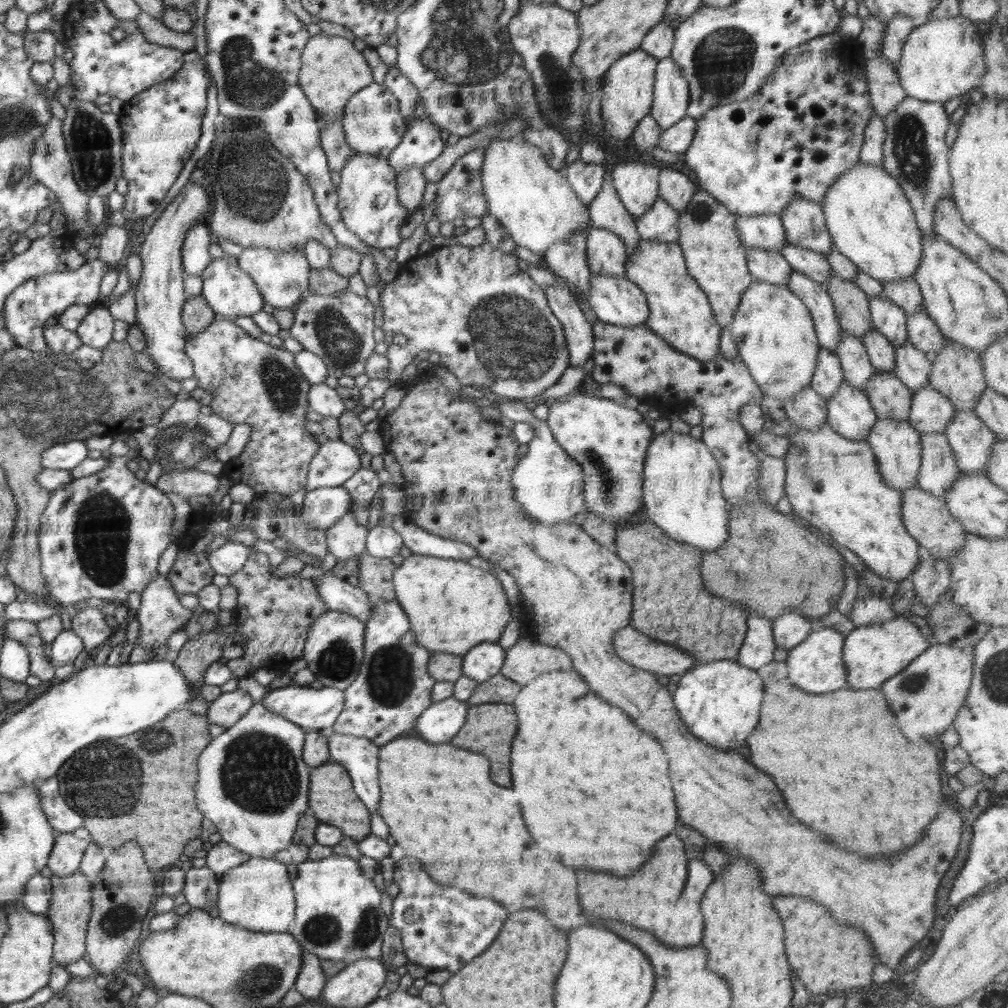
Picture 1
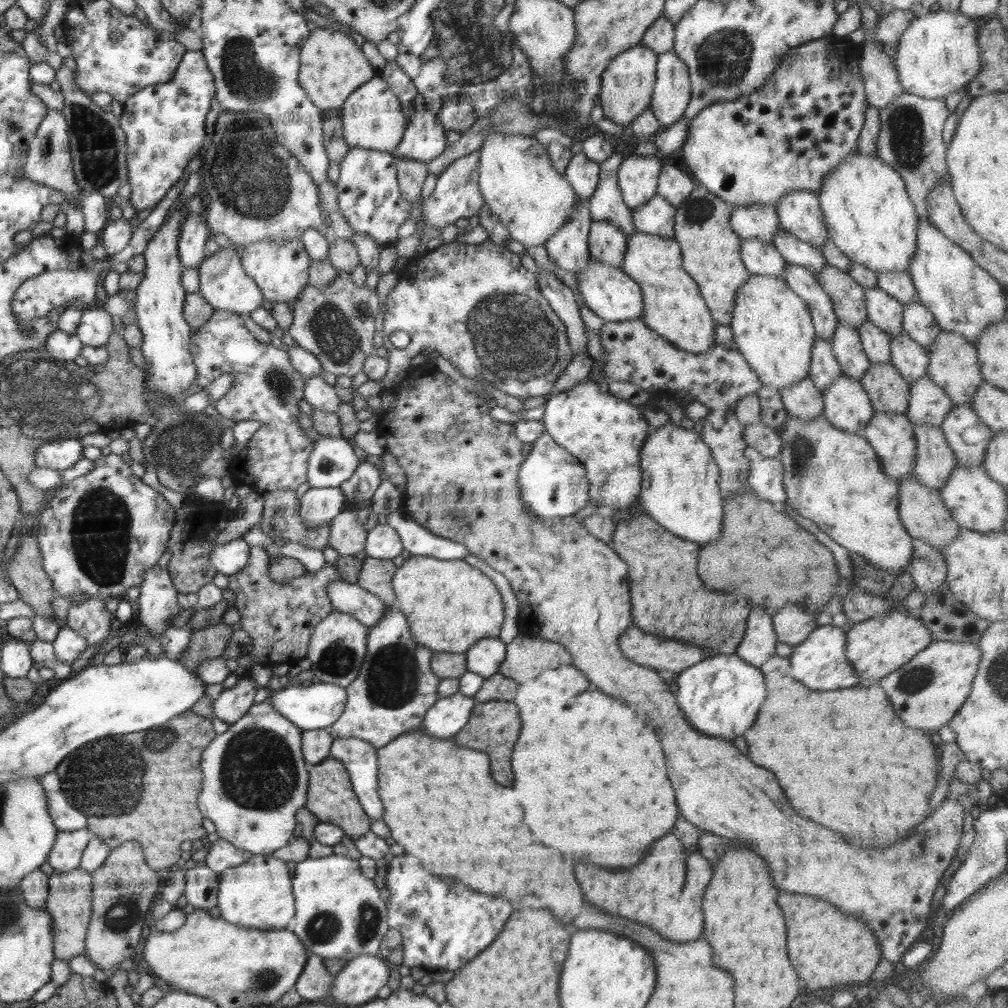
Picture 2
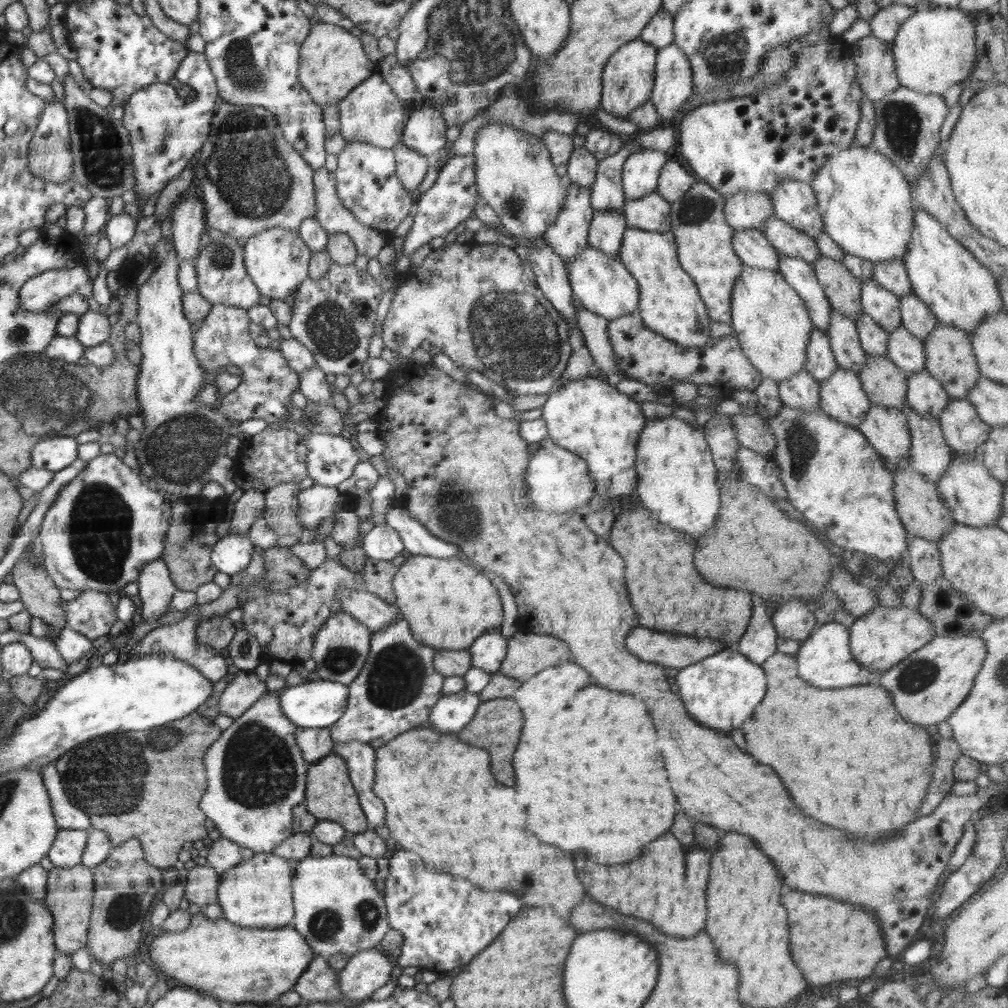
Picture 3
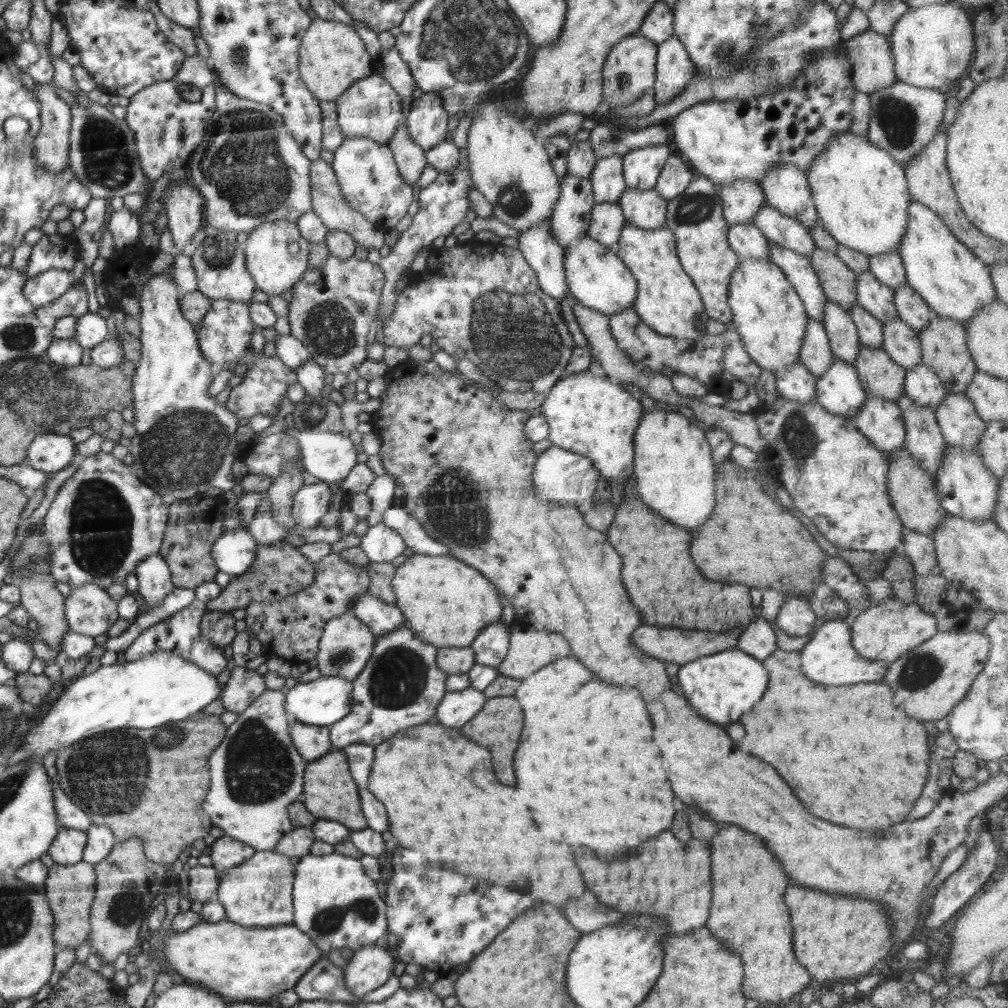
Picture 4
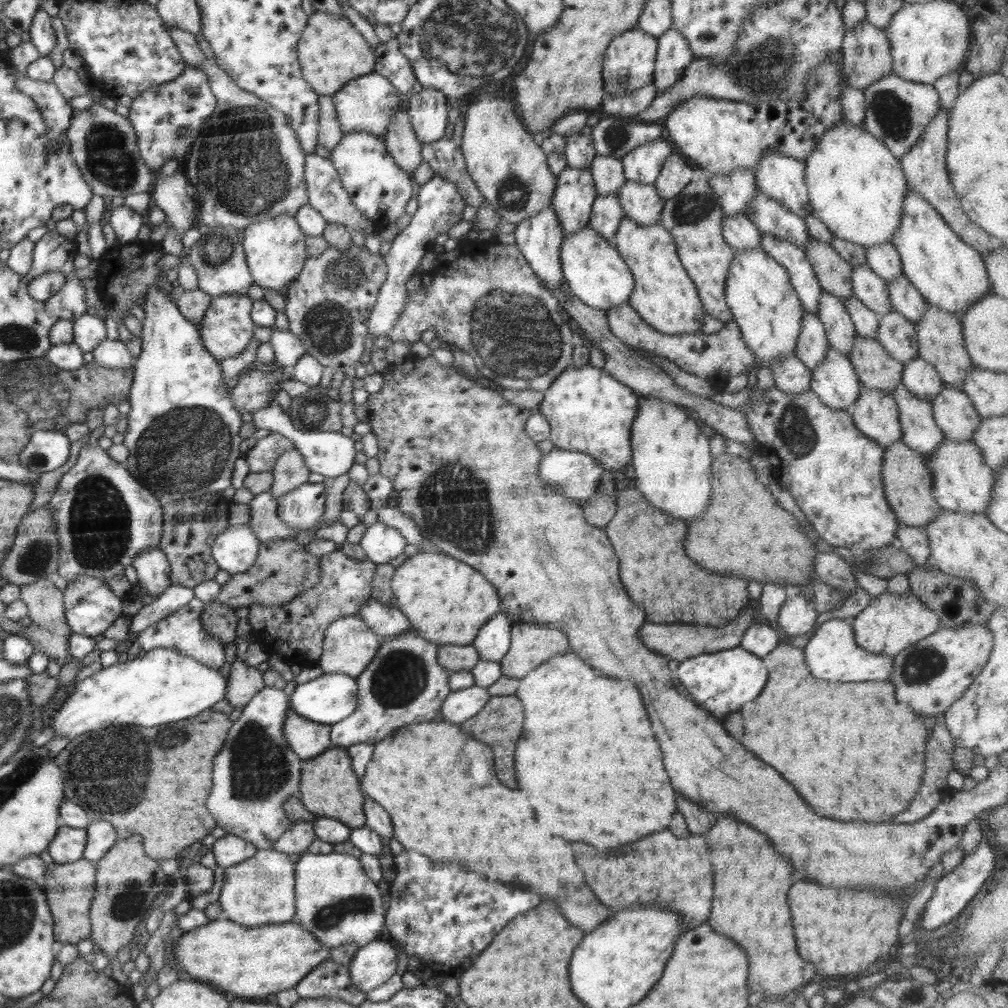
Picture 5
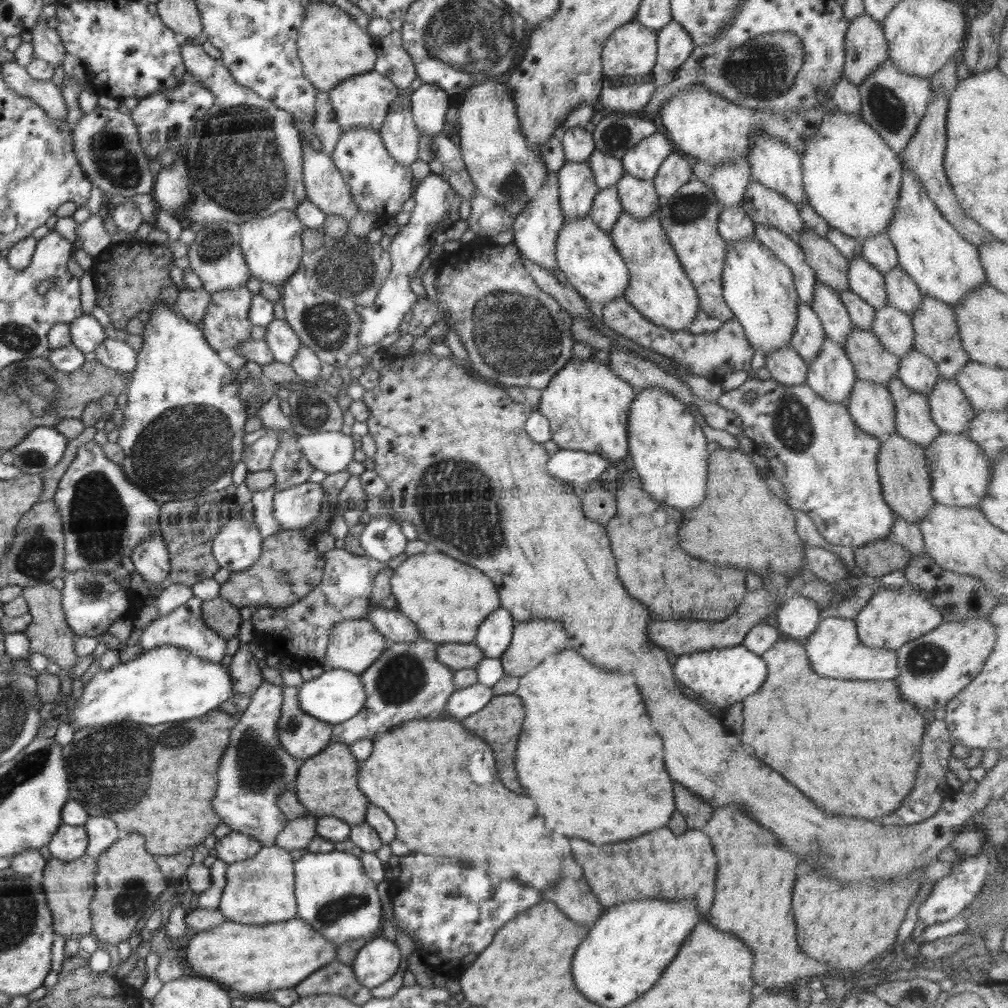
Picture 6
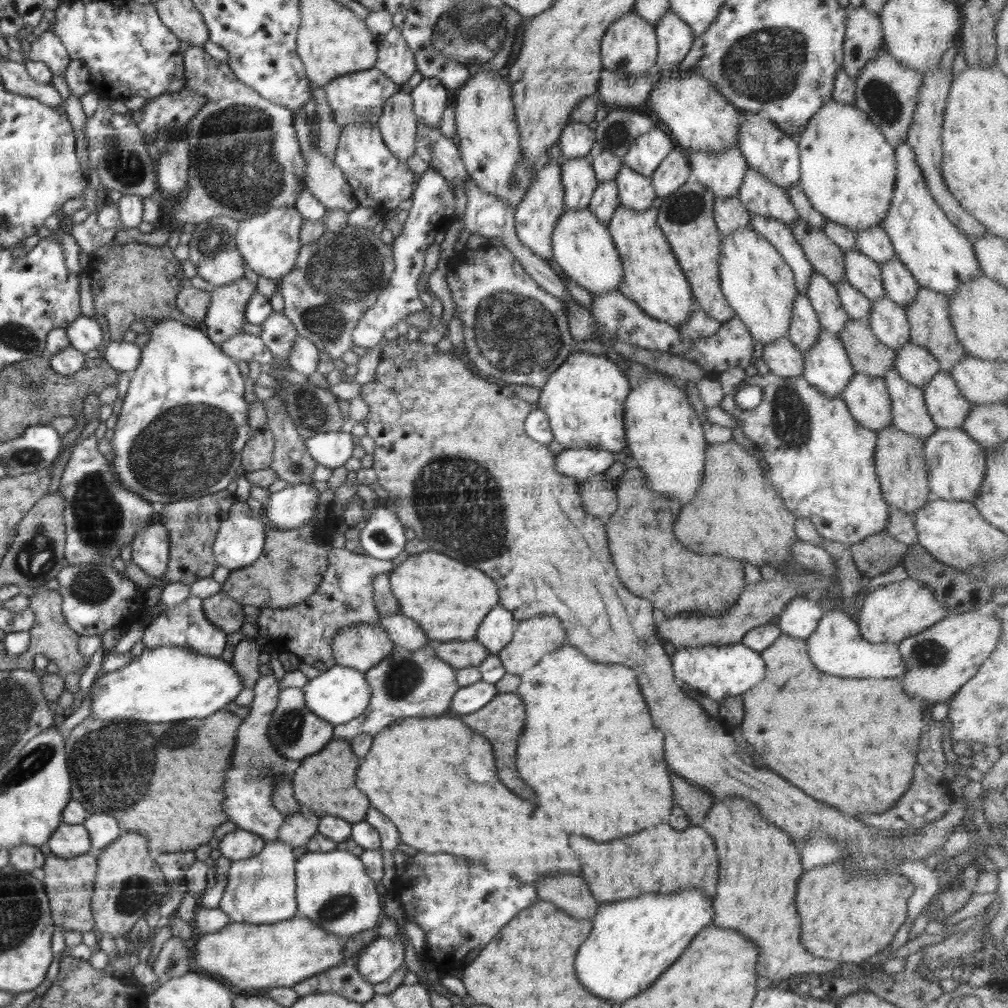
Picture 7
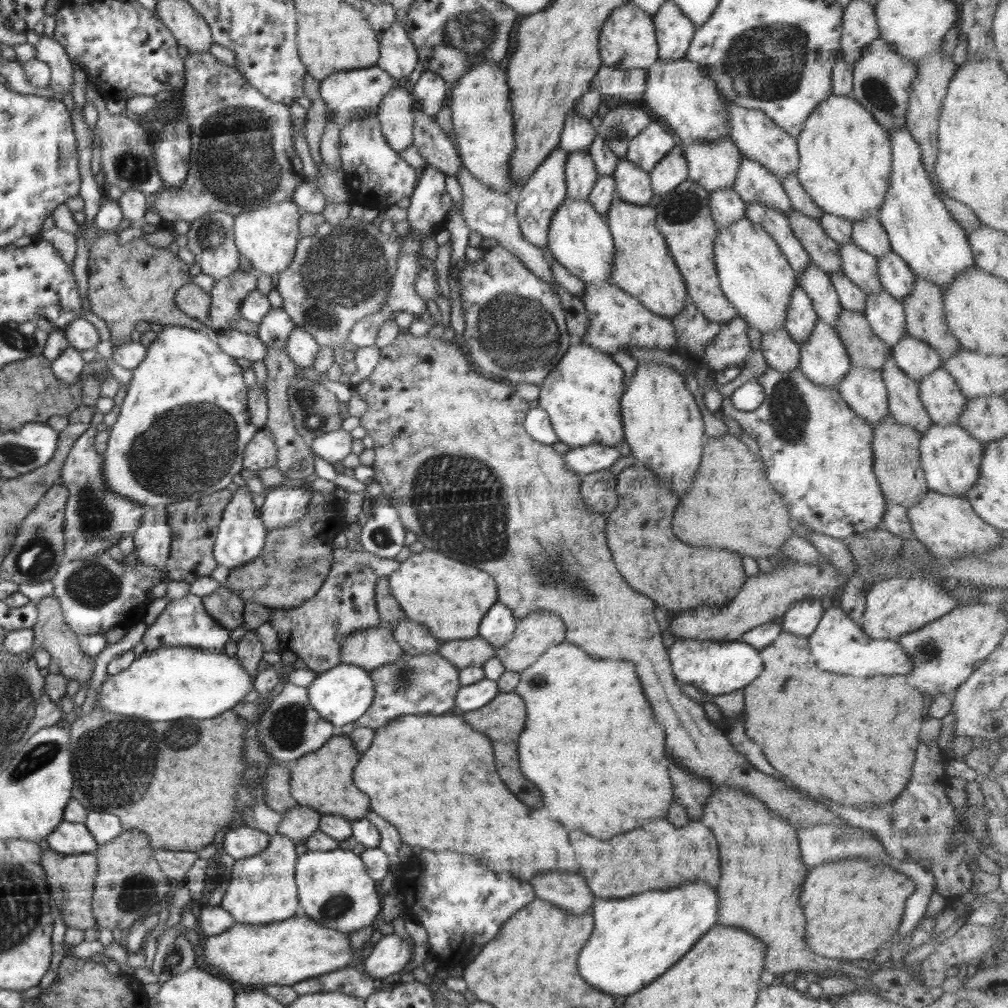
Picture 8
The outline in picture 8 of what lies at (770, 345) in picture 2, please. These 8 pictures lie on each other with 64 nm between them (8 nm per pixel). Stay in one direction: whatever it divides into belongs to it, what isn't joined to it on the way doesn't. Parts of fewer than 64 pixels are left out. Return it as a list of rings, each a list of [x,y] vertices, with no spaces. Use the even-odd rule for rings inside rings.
[[[745,216],[730,226],[719,227],[714,239],[714,254],[720,288],[738,311],[737,316],[762,335],[784,328],[797,280],[787,258],[771,235]]]

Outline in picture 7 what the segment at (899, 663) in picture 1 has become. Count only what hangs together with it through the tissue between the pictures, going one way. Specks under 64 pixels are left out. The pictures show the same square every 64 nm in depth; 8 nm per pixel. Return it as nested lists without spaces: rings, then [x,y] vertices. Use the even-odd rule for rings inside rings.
[[[908,578],[878,586],[868,593],[856,616],[856,621],[864,640],[898,645],[905,638],[920,634],[920,631],[940,622],[947,615],[947,606],[936,600],[936,596],[927,586]]]

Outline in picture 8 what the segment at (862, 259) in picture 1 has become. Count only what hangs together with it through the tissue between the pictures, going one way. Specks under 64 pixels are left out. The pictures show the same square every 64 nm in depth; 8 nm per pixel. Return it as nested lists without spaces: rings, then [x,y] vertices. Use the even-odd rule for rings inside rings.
[[[832,94],[818,104],[796,139],[799,154],[797,177],[818,208],[824,213],[845,217],[851,223],[878,214],[884,204],[892,172],[891,140],[885,128],[852,95]]]

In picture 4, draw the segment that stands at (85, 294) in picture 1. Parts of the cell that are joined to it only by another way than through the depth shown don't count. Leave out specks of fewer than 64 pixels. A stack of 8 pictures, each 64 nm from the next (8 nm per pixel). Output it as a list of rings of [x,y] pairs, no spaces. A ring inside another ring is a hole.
[[[82,259],[76,261],[74,269],[48,269],[46,272],[28,280],[24,295],[34,306],[46,306],[62,296],[73,284],[83,283],[82,275],[86,270]]]

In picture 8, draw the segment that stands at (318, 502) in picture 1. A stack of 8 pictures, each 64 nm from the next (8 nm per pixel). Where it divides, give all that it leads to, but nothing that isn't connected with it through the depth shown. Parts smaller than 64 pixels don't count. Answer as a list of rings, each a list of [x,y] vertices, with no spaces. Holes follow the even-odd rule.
[[[306,487],[266,491],[260,518],[268,531],[282,530],[296,524],[305,515],[310,499],[311,492]]]

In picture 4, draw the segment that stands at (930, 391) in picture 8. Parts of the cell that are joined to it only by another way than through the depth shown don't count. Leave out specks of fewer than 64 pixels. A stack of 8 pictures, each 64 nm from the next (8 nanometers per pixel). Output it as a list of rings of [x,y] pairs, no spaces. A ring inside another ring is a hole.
[[[964,393],[946,394],[935,410],[935,415],[942,436],[949,446],[977,448],[988,426]]]

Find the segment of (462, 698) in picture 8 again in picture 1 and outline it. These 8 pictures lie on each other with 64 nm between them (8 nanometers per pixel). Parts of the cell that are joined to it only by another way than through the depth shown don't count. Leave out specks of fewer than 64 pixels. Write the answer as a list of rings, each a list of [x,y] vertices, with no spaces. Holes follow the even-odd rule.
[[[456,698],[432,703],[416,719],[414,734],[432,744],[448,743],[449,740],[464,726],[469,704]]]

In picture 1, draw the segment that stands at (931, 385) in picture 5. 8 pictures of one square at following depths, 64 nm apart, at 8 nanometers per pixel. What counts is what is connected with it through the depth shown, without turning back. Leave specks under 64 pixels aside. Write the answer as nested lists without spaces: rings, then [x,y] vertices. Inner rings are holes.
[[[928,384],[913,393],[909,423],[918,432],[943,434],[948,423],[954,418],[955,411],[951,400]]]

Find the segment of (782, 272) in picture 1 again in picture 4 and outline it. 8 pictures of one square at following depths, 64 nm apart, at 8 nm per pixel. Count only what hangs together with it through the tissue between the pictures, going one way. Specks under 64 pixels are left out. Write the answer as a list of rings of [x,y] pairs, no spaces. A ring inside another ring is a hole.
[[[734,222],[730,223],[727,232],[727,239],[732,250],[741,260],[746,258],[759,258],[759,260],[770,260],[768,240],[756,228],[752,222]]]

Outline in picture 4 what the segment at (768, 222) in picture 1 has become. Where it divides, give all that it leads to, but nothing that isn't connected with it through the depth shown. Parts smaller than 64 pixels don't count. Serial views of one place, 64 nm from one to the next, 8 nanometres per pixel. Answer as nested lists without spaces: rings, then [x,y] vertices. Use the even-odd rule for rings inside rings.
[[[735,180],[729,186],[716,186],[723,202],[723,215],[727,223],[752,222],[765,204],[763,190],[751,180]]]

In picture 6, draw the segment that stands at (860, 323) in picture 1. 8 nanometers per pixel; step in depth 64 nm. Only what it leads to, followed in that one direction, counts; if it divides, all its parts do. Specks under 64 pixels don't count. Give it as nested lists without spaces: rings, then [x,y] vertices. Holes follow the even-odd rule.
[[[804,227],[796,242],[804,251],[806,262],[814,270],[817,280],[838,293],[840,293],[840,290],[849,288],[849,261],[847,258],[844,258],[843,254],[840,254],[840,251],[831,242],[828,242],[826,237],[822,238],[817,232]]]

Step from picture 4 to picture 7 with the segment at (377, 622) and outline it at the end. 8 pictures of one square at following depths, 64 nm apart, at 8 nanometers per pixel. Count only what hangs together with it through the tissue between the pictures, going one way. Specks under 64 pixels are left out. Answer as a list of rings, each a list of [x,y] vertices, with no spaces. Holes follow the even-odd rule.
[[[401,612],[386,616],[379,614],[377,622],[388,633],[392,642],[408,650],[421,649],[421,646],[430,642],[424,630]]]

